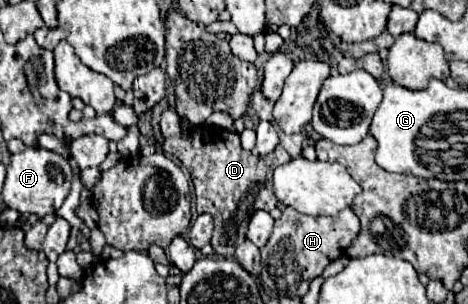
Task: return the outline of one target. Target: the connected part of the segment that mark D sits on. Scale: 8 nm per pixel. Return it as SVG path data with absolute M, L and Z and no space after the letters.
M173 108L165 110L161 116L161 132L165 136L163 150L175 156L191 174L197 198L197 212L209 212L215 218L215 230L211 246L219 256L233 256L235 248L245 240L249 218L255 210L271 212L277 206L277 198L265 198L257 194L257 158L241 148L239 134L203 126L195 138L181 136L179 116Z

